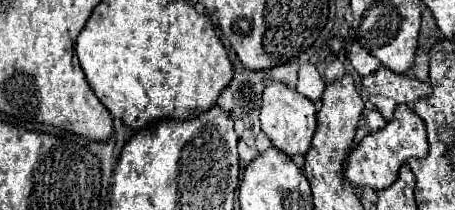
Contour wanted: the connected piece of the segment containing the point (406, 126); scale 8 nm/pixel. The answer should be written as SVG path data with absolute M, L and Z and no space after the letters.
M400 104L394 112L394 118L380 130L366 134L358 146L352 148L348 154L348 164L346 164L346 176L348 180L362 188L370 186L374 190L382 190L394 184L400 166L408 158L424 158L428 152L428 142L426 142L426 126L422 118L406 104Z

